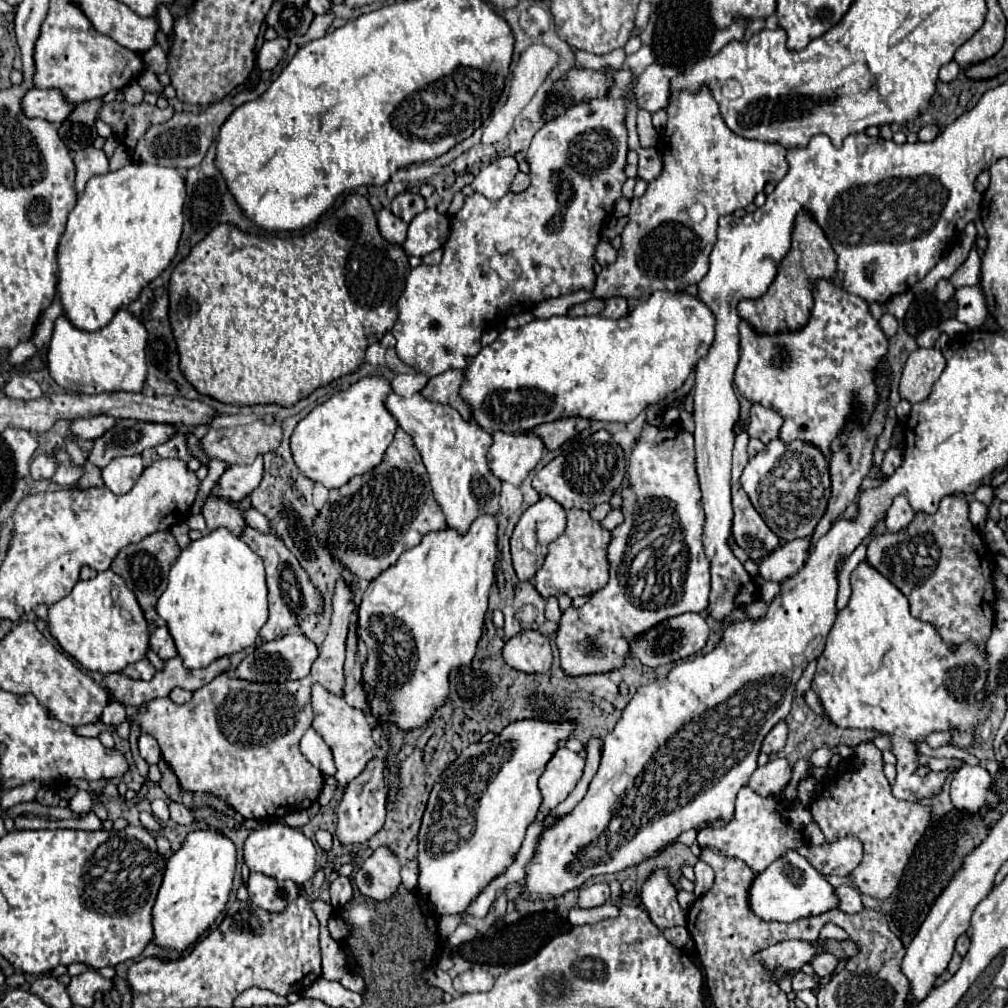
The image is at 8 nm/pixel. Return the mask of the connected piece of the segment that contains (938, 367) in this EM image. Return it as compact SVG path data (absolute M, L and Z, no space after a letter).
M918 348L908 356L900 380L900 396L910 404L922 402L932 392L934 382L940 378L946 358L938 348Z

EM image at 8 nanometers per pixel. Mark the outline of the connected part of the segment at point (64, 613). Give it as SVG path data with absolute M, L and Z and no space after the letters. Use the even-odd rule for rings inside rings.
M112 570L100 572L92 580L80 580L72 592L48 608L48 624L52 636L74 660L84 668L100 674L122 672L124 666L138 662L148 650L148 626L124 580ZM114 590L118 590L114 594Z

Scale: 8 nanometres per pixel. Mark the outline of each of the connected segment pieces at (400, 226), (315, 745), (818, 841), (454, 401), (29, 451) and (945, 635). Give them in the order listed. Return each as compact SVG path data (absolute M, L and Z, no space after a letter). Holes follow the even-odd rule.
M384 208L384 210L378 212L378 228L380 228L382 236L384 236L388 242L392 242L392 244L402 244L408 224L406 224L402 218L394 216L390 210Z
M308 730L302 736L300 742L300 750L304 754L304 758L316 766L324 776L334 776L336 774L336 766L332 760L332 750L328 748L328 744L320 738L320 734L316 734L316 730Z
M811 821L807 827L805 827L803 835L807 842L811 845L818 846L825 842L825 837L822 834L822 831L814 821Z
M446 370L438 376L432 376L428 380L428 384L422 388L422 396L432 400L432 402L438 402L438 404L448 404L452 406L454 410L460 412L460 416L464 420L470 420L470 410L468 410L468 404L460 398L458 394L458 388L460 388L460 382L462 382L462 370Z
M6 428L2 432L2 438L14 450L18 472L22 476L28 476L28 466L30 466L30 460L34 456L38 442L32 438L32 434L28 430L20 430L20 428Z
M964 496L944 498L936 514L918 512L910 526L896 534L874 536L866 560L910 600L912 616L930 622L952 652L968 640L984 646L992 630L996 600L990 568L992 552L972 528ZM982 550L986 550L986 578Z

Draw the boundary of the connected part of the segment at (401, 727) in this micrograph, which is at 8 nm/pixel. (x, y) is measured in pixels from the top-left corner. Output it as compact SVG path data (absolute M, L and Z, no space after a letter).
M480 516L472 526L470 530L460 536L456 534L456 530L450 530L450 528L444 528L440 532L432 532L432 534L426 534L420 542L420 546L414 546L410 550L406 550L396 566L388 568L384 574L380 574L378 578L374 578L364 596L362 596L362 602L358 606L358 638L366 644L366 664L362 666L362 686L368 686L370 690L366 692L368 700L370 700L370 712L374 716L374 724L386 724L386 726L398 726L398 732L414 732L418 728L424 728L428 724L428 720L434 716L434 712L446 704L448 696L450 696L450 672L456 670L458 666L462 664L470 664L472 658L474 658L474 652L476 652L476 644L482 636L482 630L484 630L484 618L486 618L486 610L488 610L488 594L490 594L490 588L494 584L494 564L498 560L498 550L496 550L496 542L498 542L498 524L492 516Z

